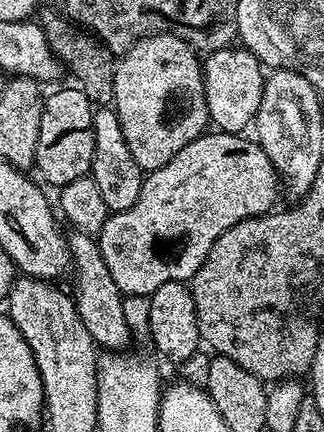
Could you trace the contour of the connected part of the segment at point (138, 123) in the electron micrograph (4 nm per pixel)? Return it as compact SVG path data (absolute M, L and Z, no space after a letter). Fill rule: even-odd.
M170 33L146 35L144 39L138 39L128 51L123 52L115 64L113 110L119 115L121 133L125 133L129 153L133 153L133 161L137 161L137 165L143 168L144 172L156 171L177 153L181 153L181 149L185 149L189 141L204 134L209 127L203 64L195 48L181 37Z

